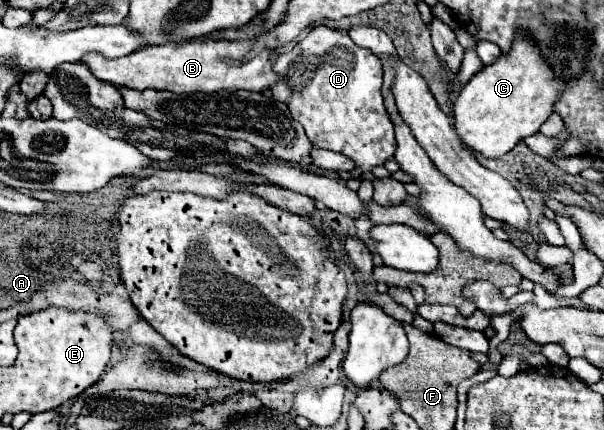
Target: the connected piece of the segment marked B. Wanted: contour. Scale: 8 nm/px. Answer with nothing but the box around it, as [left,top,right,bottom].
[80,41,276,93]

